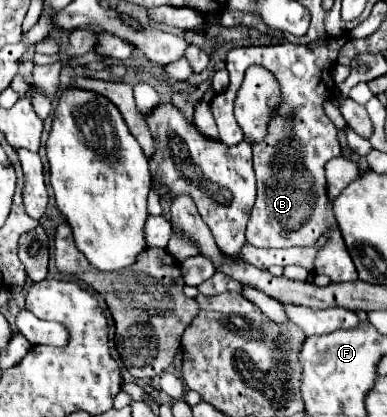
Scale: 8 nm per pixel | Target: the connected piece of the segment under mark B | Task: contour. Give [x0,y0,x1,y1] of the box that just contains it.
[211,38,357,282]

